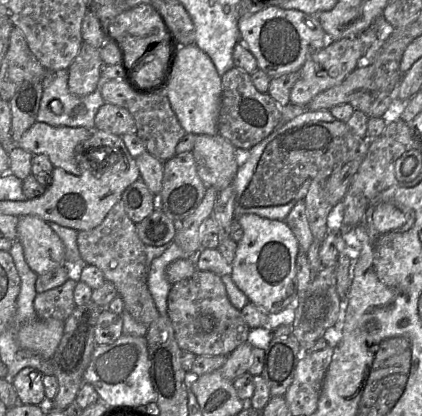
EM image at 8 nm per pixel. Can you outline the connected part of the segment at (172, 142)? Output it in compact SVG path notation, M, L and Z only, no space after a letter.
M128 78L103 80L101 84L101 94L105 103L114 104L128 110L137 126L136 135L142 140L146 150L164 162L176 155L176 146L186 132L171 108L166 85L161 86L159 89L162 92L140 91Z

